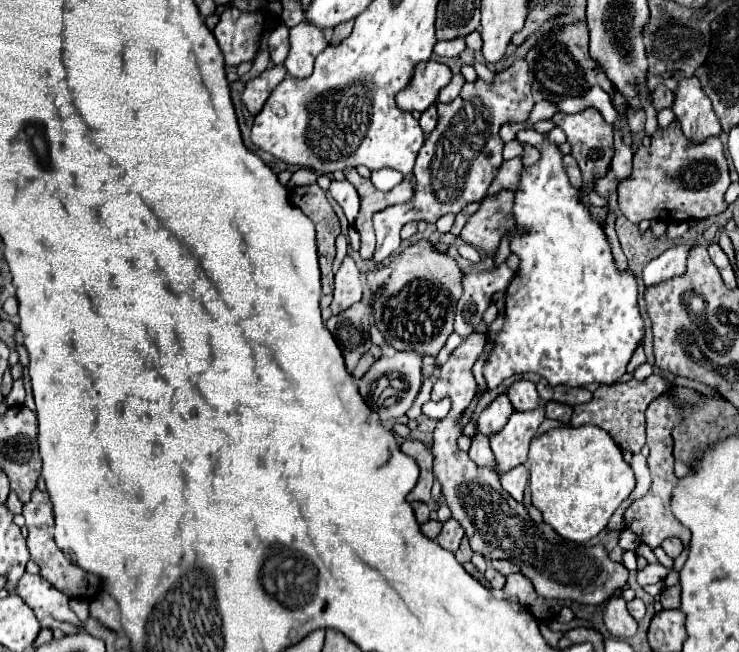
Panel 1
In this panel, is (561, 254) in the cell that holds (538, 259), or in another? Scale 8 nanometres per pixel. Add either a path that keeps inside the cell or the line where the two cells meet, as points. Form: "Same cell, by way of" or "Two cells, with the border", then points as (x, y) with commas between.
Same cell, by way of (550, 264)

